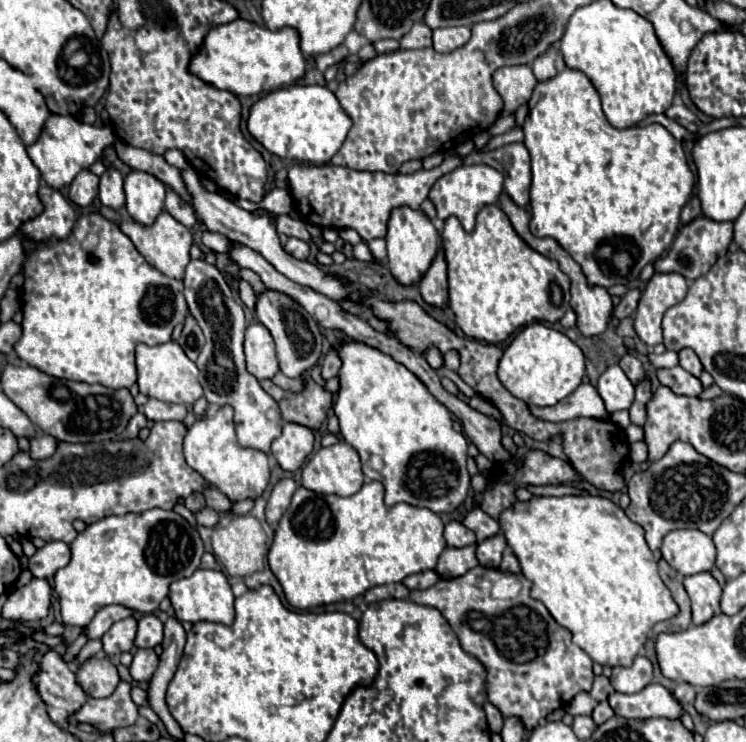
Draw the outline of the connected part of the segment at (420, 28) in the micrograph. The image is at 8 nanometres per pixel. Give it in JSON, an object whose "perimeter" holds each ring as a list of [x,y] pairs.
{"perimeter":[[[416,22],[412,30],[404,34],[400,40],[400,48],[428,48],[428,46],[432,46],[432,30],[422,22]]]}

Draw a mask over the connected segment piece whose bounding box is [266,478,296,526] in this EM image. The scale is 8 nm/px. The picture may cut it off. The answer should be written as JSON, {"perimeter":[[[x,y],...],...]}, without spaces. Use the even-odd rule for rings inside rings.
{"perimeter":[[[284,478],[280,480],[274,488],[272,488],[272,494],[270,494],[270,500],[266,504],[266,520],[270,526],[276,526],[280,516],[284,514],[284,510],[288,508],[290,504],[290,498],[296,490],[296,482],[292,478]]]}

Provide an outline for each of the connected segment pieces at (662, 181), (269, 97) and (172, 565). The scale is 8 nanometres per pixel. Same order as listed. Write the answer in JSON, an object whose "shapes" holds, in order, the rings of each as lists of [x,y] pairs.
{"shapes":[[[[564,68],[562,72],[558,72],[554,78],[548,78],[544,82],[538,82],[534,88],[534,94],[528,102],[528,118],[524,122],[524,144],[532,156],[532,188],[530,188],[530,208],[532,208],[532,222],[530,222],[530,232],[538,238],[550,236],[554,238],[580,266],[582,272],[586,274],[588,282],[594,286],[604,286],[610,288],[614,284],[630,284],[638,278],[640,270],[656,260],[674,240],[676,232],[678,232],[678,224],[680,224],[680,210],[684,208],[684,204],[688,202],[692,188],[694,188],[694,176],[688,168],[688,160],[686,154],[682,150],[682,144],[662,126],[662,124],[648,124],[648,126],[634,126],[634,128],[626,128],[626,130],[618,130],[614,128],[600,106],[600,96],[596,92],[596,88],[592,86],[592,82],[586,78],[586,74],[582,74],[580,70],[570,70]]],[[[294,84],[290,88],[272,90],[252,104],[246,126],[250,136],[278,158],[308,164],[328,164],[330,158],[340,150],[352,120],[344,114],[336,96],[326,86]]],[[[152,508],[140,514],[106,516],[90,524],[70,544],[72,558],[68,566],[54,576],[54,590],[60,600],[64,624],[88,626],[92,616],[108,606],[122,604],[142,614],[158,608],[174,580],[192,576],[204,554],[202,540],[174,510]]]]}

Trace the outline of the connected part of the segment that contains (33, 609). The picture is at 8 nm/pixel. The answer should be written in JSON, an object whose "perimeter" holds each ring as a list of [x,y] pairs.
{"perimeter":[[[32,578],[30,584],[12,592],[2,608],[2,616],[8,620],[42,620],[50,610],[52,588],[44,578]]]}

